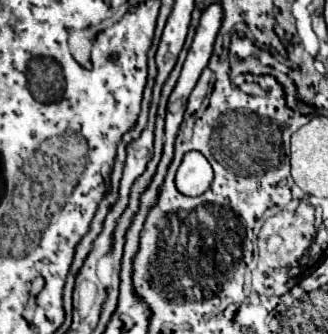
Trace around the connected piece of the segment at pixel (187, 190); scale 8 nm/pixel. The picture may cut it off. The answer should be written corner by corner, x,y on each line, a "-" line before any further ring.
199,152
185,154
179,170
177,170
177,190
185,196
199,196
203,194
213,182
213,168
207,158

